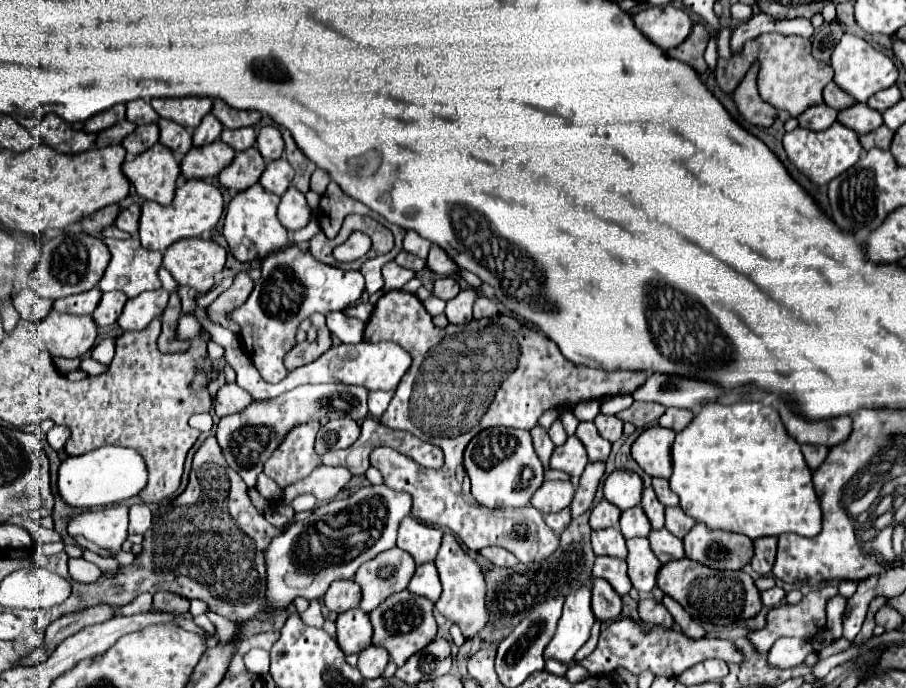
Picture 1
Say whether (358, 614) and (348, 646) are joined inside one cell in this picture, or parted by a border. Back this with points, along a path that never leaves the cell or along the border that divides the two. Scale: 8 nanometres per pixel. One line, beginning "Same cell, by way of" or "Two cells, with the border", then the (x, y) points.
Same cell, by way of (354, 640)

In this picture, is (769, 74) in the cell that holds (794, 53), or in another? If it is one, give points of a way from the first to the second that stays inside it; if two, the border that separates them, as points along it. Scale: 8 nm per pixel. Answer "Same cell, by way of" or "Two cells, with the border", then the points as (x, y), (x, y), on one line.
Same cell, by way of (782, 61)

